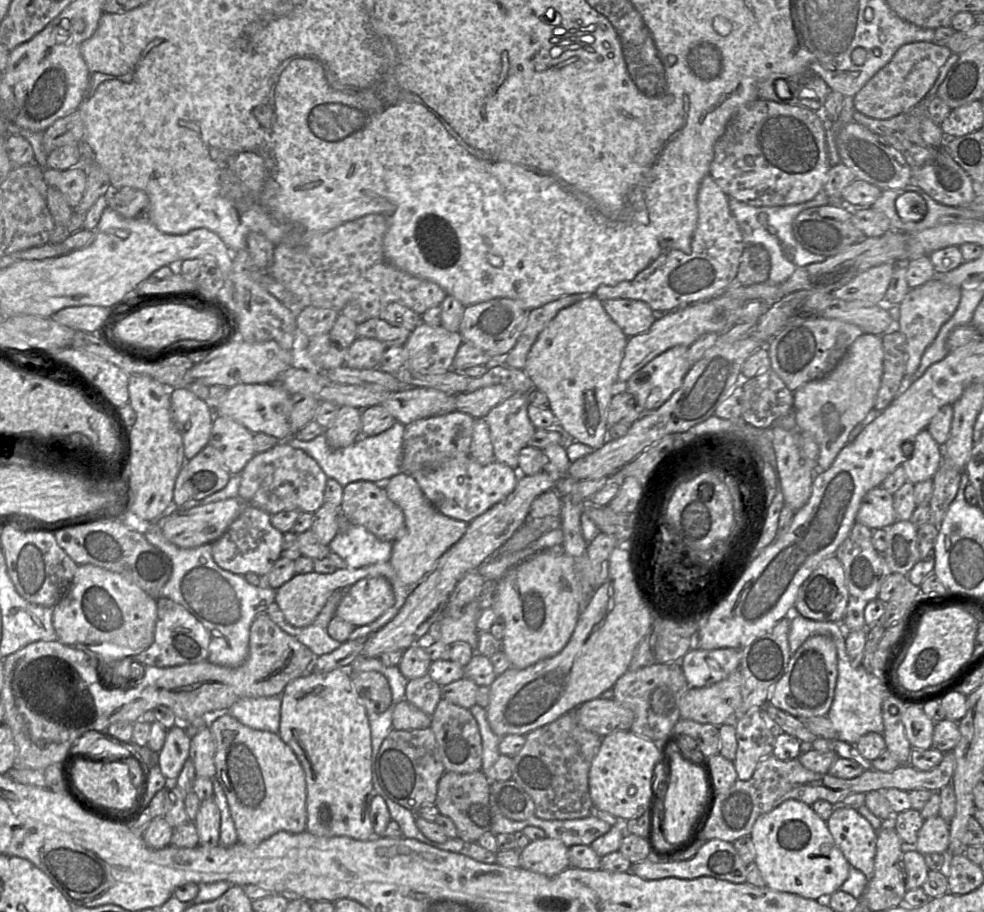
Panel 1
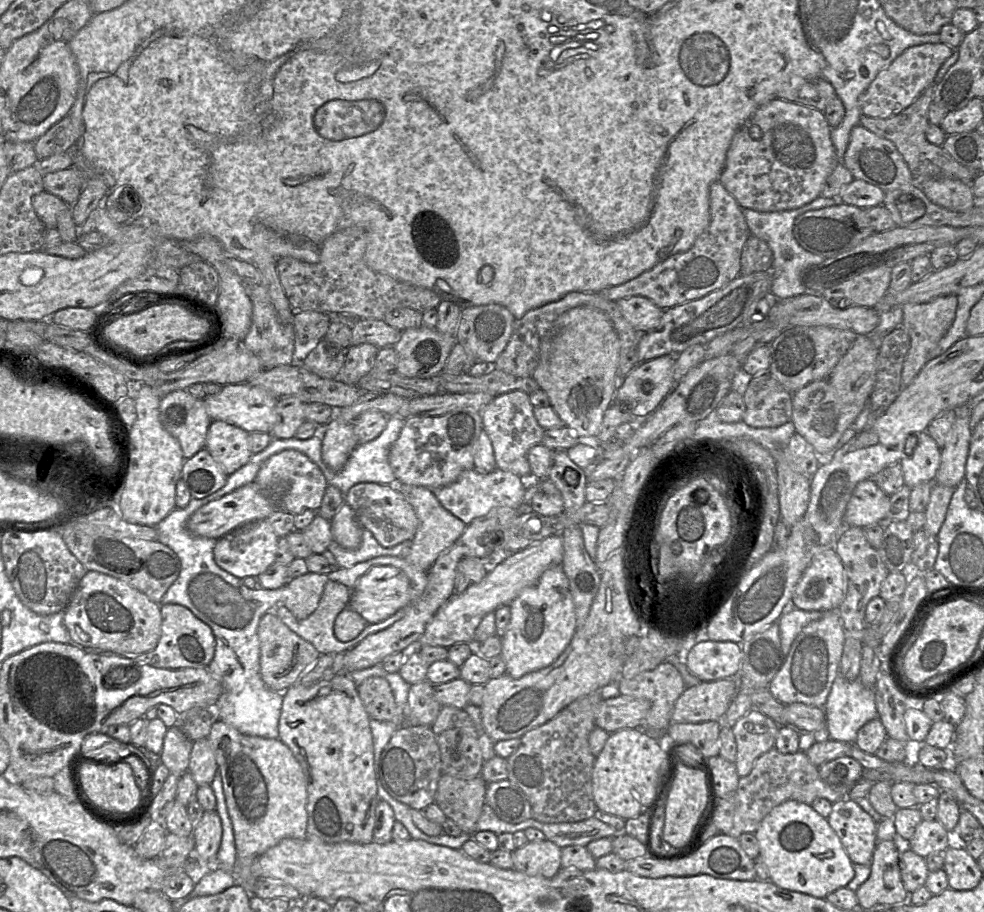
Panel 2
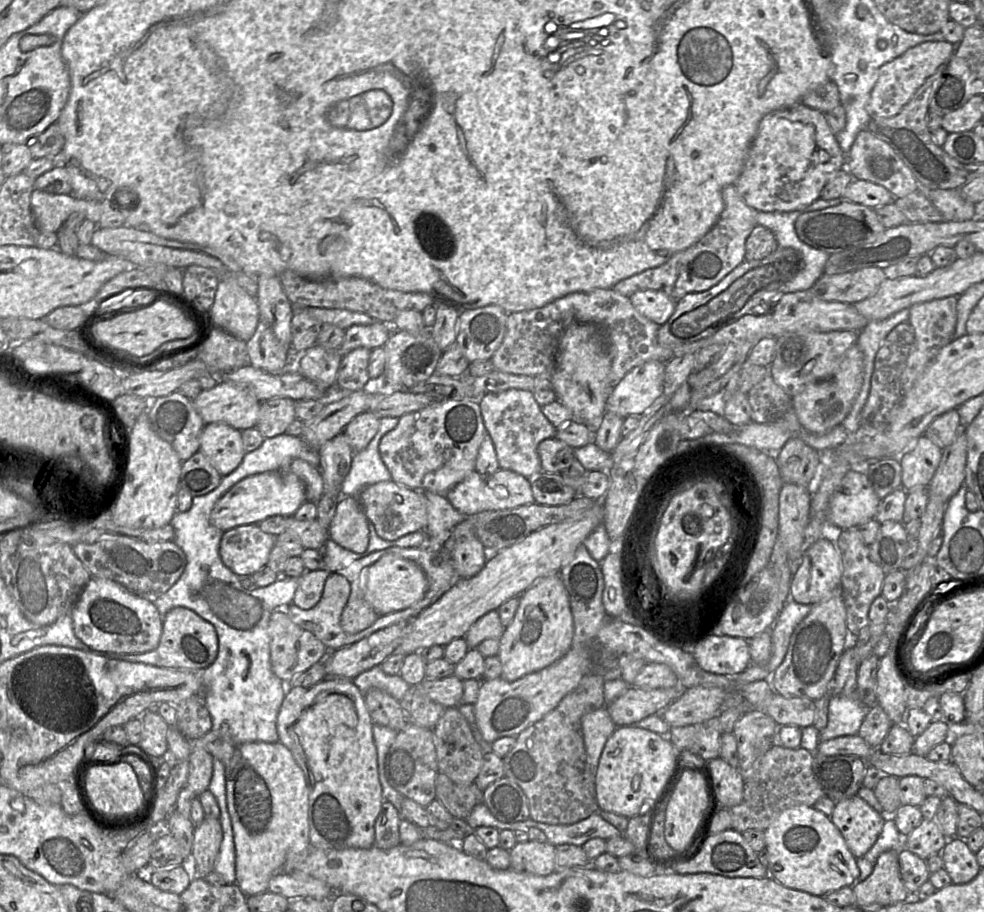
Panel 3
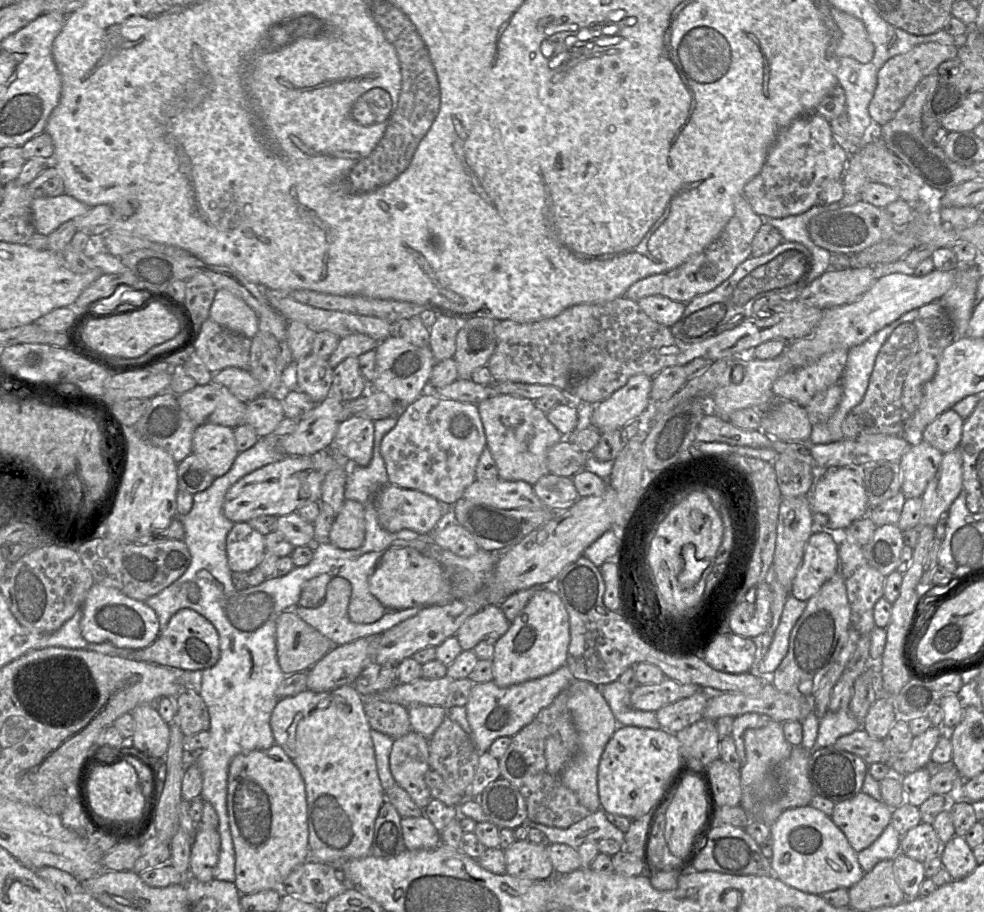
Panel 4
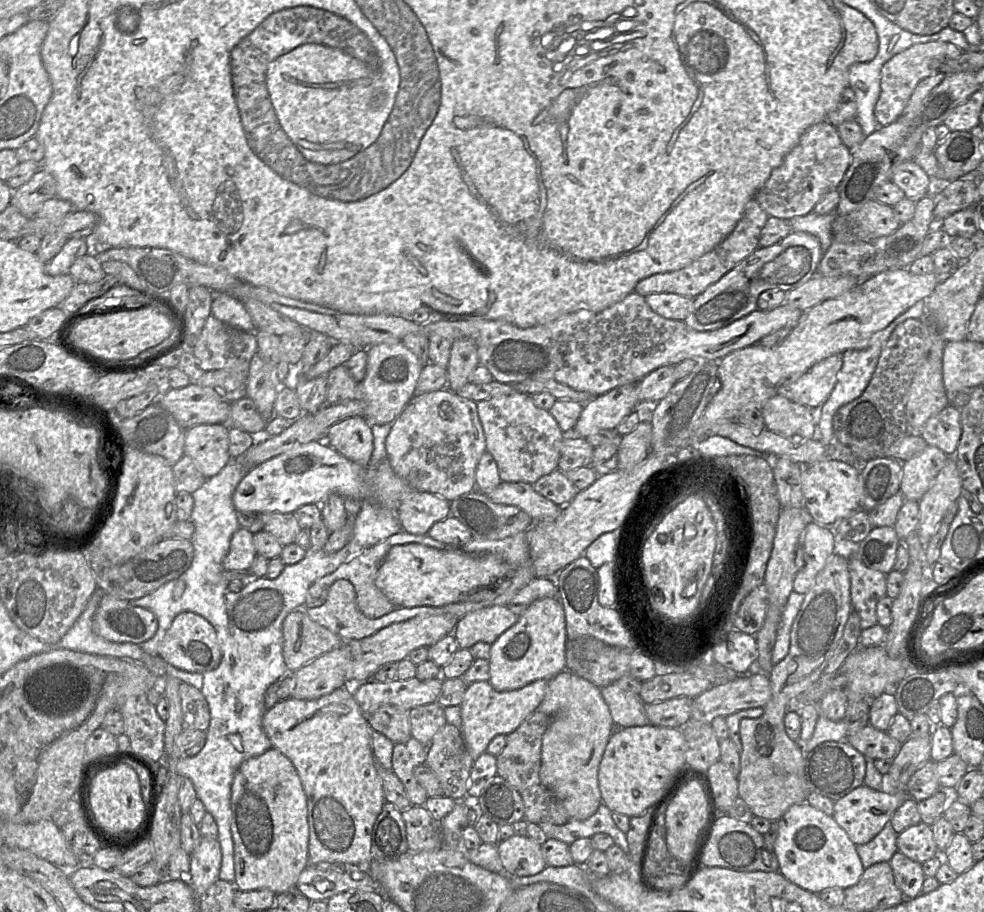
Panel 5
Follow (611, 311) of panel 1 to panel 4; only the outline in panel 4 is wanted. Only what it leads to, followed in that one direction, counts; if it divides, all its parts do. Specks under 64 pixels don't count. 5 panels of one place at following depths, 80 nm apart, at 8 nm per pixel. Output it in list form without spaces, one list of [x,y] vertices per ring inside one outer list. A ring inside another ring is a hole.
[[[663,295],[646,296],[636,302],[652,320],[668,327],[681,318],[686,308],[686,303]]]

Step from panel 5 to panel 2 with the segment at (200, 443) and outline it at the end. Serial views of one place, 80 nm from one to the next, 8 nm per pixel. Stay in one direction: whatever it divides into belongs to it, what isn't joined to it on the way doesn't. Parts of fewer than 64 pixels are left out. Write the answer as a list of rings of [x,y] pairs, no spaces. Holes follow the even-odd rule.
[[[212,420],[205,447],[227,475],[244,466],[252,457],[248,445],[249,433],[221,420]]]

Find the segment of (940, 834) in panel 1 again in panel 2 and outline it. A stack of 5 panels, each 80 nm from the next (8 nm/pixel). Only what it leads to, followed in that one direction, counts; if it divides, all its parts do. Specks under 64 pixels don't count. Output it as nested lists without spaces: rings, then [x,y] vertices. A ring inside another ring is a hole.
[[[923,819],[910,841],[902,845],[925,858],[929,854],[944,853],[952,843],[953,835],[937,819]]]

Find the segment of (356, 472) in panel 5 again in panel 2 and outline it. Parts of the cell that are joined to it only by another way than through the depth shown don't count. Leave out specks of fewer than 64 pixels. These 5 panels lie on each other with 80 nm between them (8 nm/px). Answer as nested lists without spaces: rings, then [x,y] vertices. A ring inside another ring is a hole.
[[[254,483],[244,485],[218,500],[209,502],[194,512],[187,521],[188,531],[198,537],[220,539],[234,529],[253,521],[268,518],[277,507]]]

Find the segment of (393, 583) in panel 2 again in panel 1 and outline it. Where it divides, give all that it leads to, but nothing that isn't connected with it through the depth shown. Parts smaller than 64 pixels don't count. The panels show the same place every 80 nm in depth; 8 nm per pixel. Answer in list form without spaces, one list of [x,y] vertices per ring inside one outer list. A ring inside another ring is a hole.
[[[366,577],[344,591],[335,615],[360,627],[373,623],[394,603],[394,592],[386,578]]]

